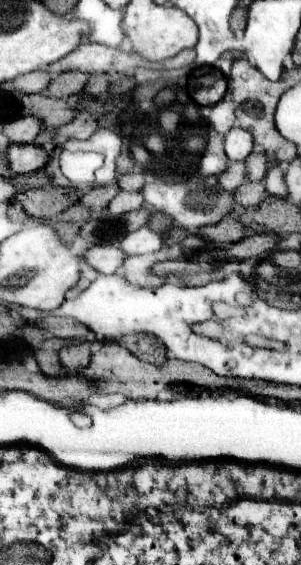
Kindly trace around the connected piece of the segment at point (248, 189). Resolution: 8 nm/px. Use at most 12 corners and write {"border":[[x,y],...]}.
{"border":[[262,181],[236,189],[236,203],[258,205],[266,195]]}

